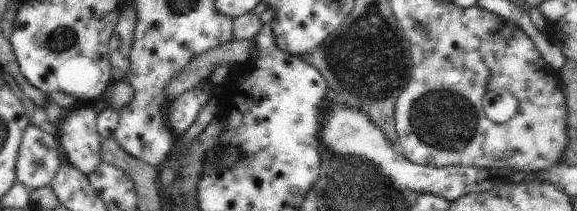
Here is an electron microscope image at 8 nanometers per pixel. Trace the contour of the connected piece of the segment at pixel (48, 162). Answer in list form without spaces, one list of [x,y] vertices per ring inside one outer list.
[[[30,124],[19,146],[17,181],[31,189],[48,186],[64,161],[58,138]]]

